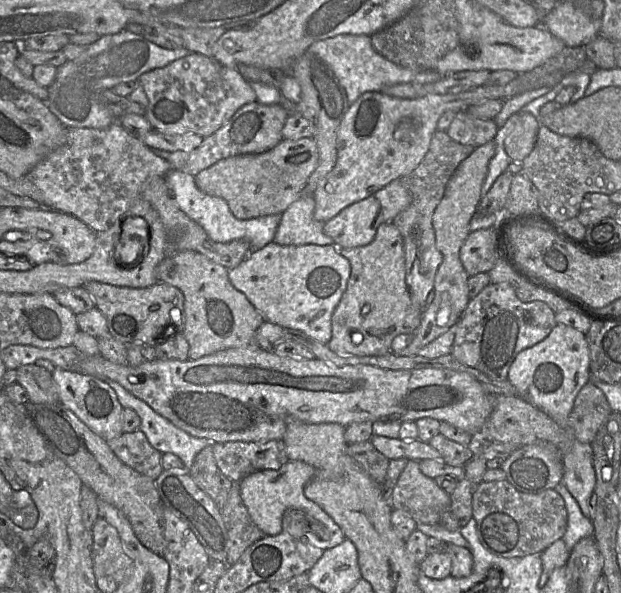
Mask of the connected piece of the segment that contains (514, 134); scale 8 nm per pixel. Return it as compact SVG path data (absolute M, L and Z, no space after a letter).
M519 113L513 130L504 140L504 149L512 162L522 162L536 142L540 119L530 113Z

